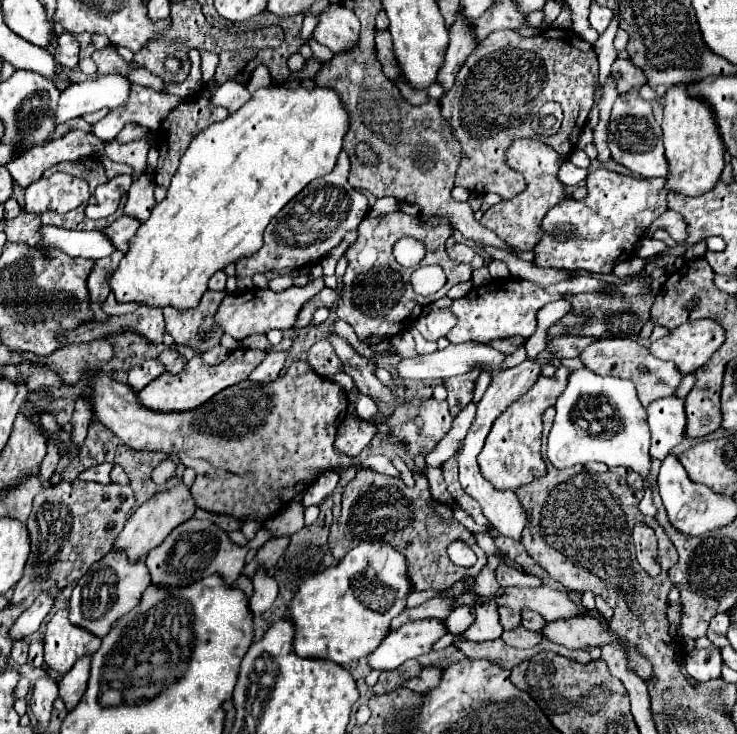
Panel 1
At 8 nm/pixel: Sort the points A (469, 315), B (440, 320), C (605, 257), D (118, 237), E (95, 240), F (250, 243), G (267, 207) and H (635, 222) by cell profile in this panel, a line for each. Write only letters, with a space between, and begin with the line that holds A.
A
B
C H
D
E
F G

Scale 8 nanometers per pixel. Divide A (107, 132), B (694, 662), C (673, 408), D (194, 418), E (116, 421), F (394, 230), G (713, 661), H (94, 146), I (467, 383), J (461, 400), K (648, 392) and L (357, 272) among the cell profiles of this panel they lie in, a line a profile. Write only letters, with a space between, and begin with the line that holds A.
A
B G
C
D E
F L
H
I J
K

